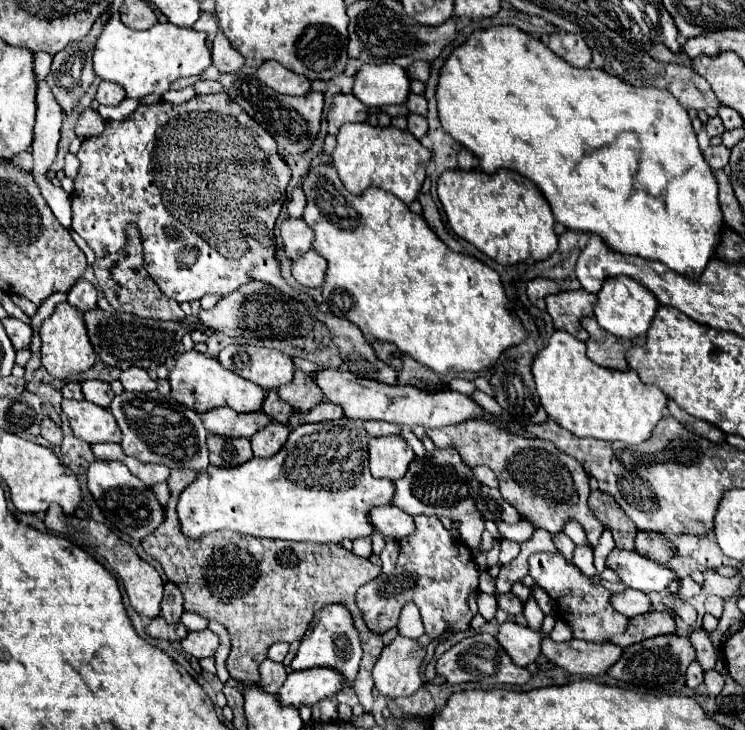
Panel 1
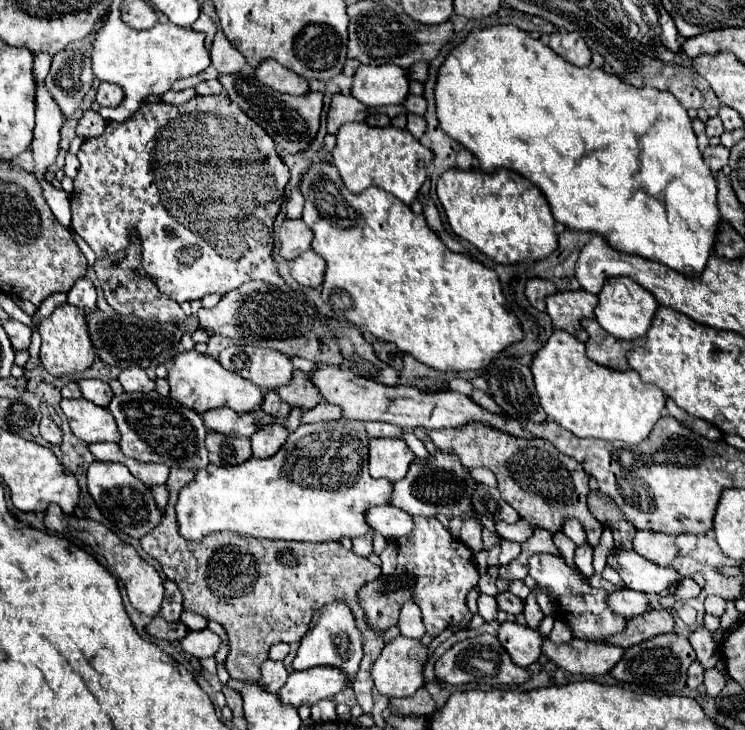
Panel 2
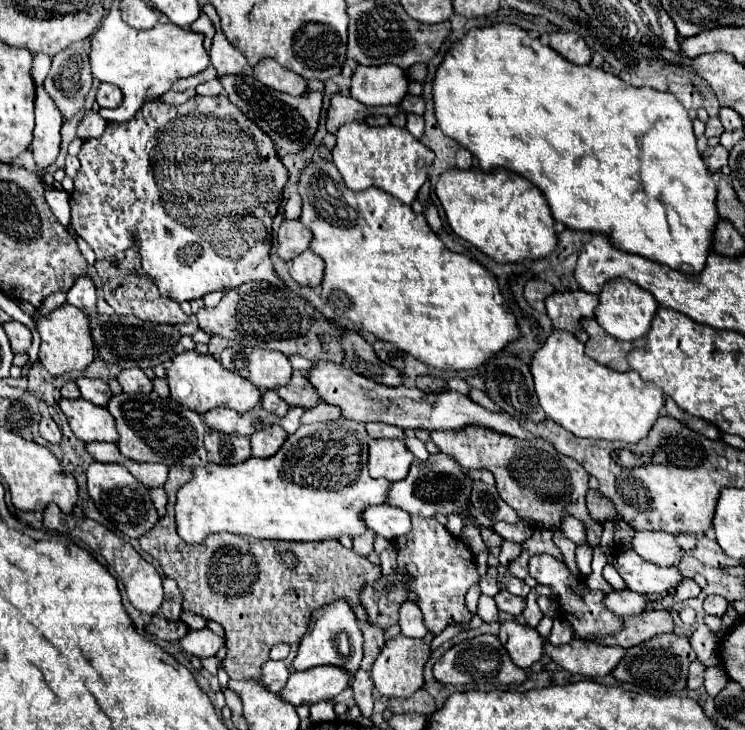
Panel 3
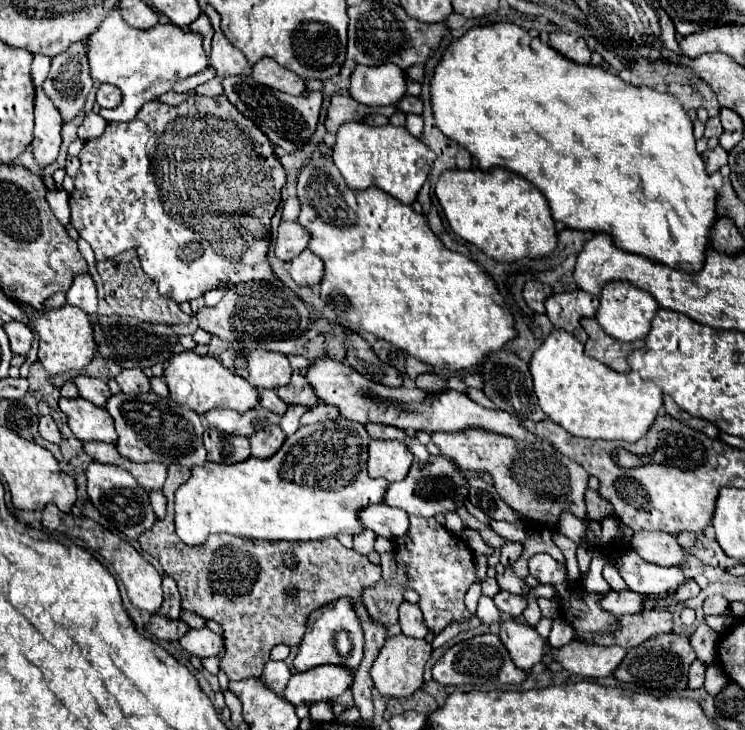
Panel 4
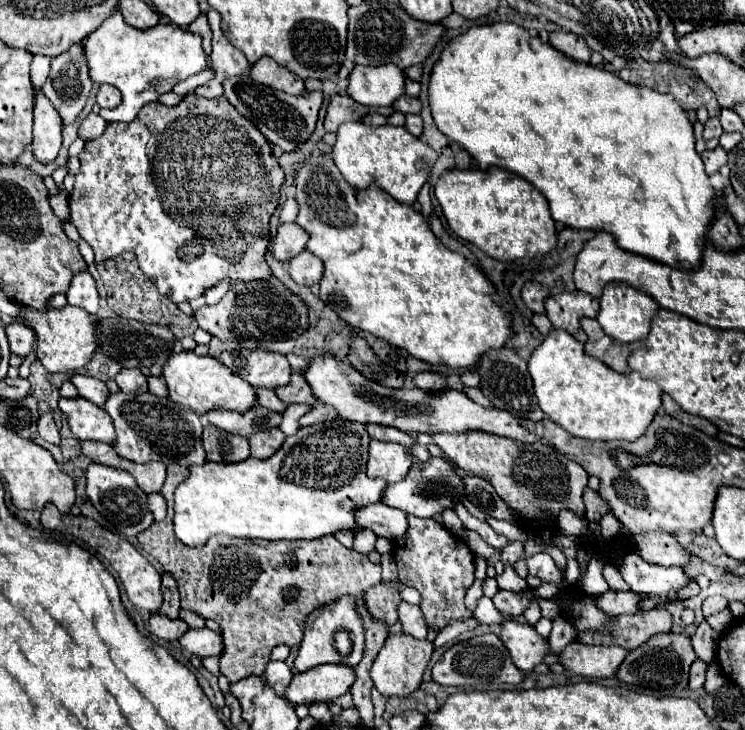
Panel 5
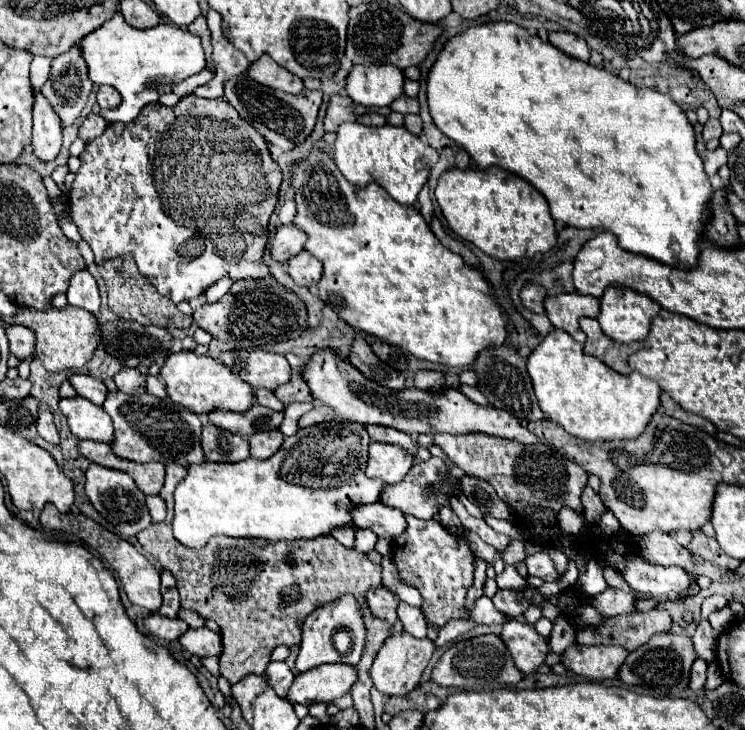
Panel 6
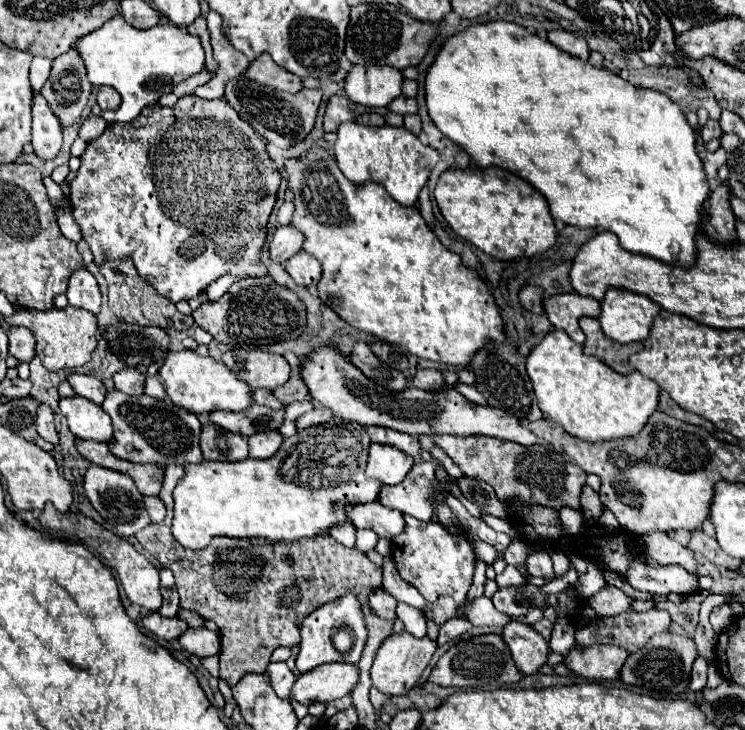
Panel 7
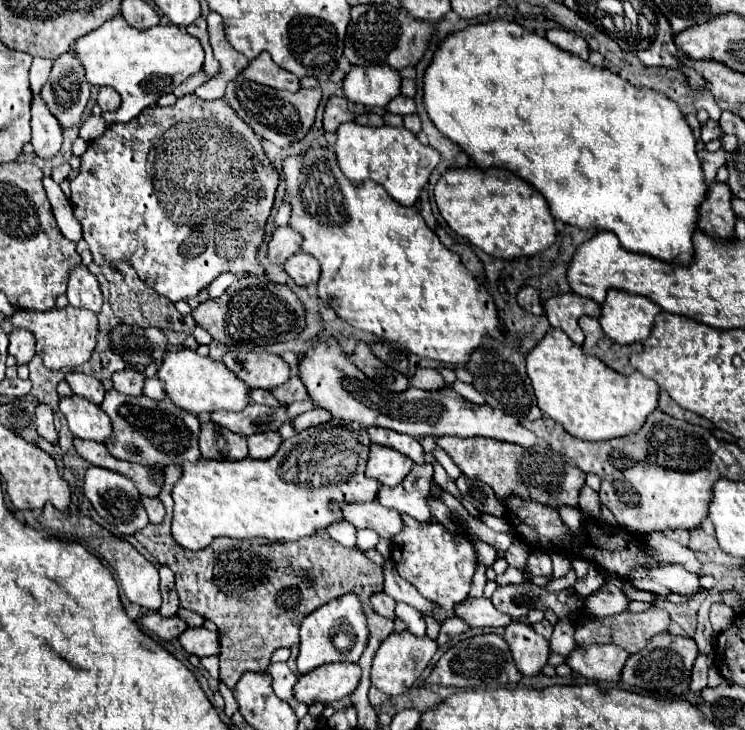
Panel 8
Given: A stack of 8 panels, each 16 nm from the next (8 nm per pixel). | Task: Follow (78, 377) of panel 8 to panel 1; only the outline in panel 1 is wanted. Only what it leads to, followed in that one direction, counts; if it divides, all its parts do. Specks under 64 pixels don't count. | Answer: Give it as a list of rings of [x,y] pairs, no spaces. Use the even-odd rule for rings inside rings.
[[[86,380],[82,382],[82,392],[86,396],[86,400],[102,406],[102,408],[108,408],[110,402],[112,402],[112,388],[108,382],[102,382],[102,380]]]

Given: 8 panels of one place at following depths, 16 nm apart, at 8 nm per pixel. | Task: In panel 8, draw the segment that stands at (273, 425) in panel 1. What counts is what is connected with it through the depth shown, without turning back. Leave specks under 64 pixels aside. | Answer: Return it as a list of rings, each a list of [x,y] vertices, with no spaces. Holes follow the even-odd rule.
[[[258,432],[248,436],[248,448],[250,448],[250,458],[266,460],[276,454],[276,450],[282,444],[282,436],[278,432]]]

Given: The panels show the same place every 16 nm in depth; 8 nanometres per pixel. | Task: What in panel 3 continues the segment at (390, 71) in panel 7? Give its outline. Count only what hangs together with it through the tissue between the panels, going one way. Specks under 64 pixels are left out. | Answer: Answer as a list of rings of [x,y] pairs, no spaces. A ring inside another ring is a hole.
[[[396,64],[358,66],[352,76],[350,94],[366,106],[400,104],[408,92],[406,72]]]

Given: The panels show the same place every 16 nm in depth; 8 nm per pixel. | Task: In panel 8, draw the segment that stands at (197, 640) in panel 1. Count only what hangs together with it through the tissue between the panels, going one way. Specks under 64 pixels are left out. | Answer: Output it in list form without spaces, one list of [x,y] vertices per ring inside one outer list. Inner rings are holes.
[[[204,626],[200,628],[188,628],[180,638],[182,648],[188,654],[196,654],[196,656],[212,656],[220,652],[220,638],[216,632],[206,630]]]

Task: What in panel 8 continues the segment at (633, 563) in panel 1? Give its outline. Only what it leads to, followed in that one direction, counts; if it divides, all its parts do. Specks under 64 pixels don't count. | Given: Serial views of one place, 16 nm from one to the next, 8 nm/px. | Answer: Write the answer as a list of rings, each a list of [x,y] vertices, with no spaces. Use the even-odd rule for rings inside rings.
[[[652,566],[652,568],[634,568],[632,570],[632,582],[636,590],[646,590],[656,594],[658,598],[668,598],[670,594],[682,594],[682,596],[704,596],[706,590],[702,590],[698,582],[698,574],[692,574],[684,570],[682,566]]]

